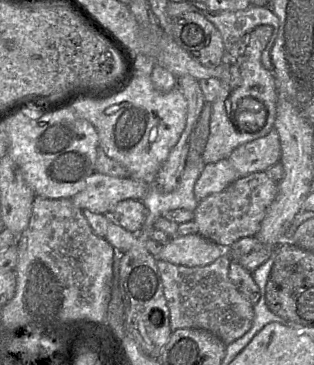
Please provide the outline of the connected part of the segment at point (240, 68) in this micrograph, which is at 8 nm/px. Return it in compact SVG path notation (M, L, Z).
M259 25L236 42L226 53L230 79L223 82L222 92L211 103L209 136L202 154L204 164L228 158L238 146L264 137L273 128L278 99L277 83L273 72L265 69L261 55L267 46L272 27Z

